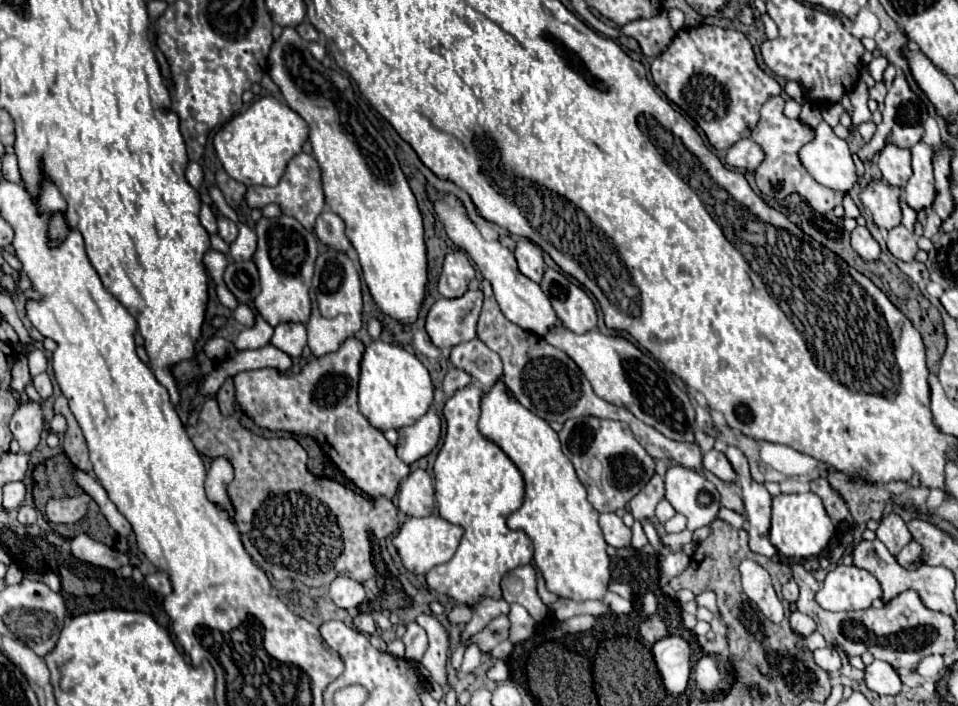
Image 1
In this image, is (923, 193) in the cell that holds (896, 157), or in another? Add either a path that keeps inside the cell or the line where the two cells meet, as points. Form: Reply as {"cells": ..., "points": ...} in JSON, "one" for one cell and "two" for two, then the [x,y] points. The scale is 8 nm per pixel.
{"cells":"two","points":[[902,192],[905,190],[908,180],[912,177],[913,174],[911,167],[910,149]]}

